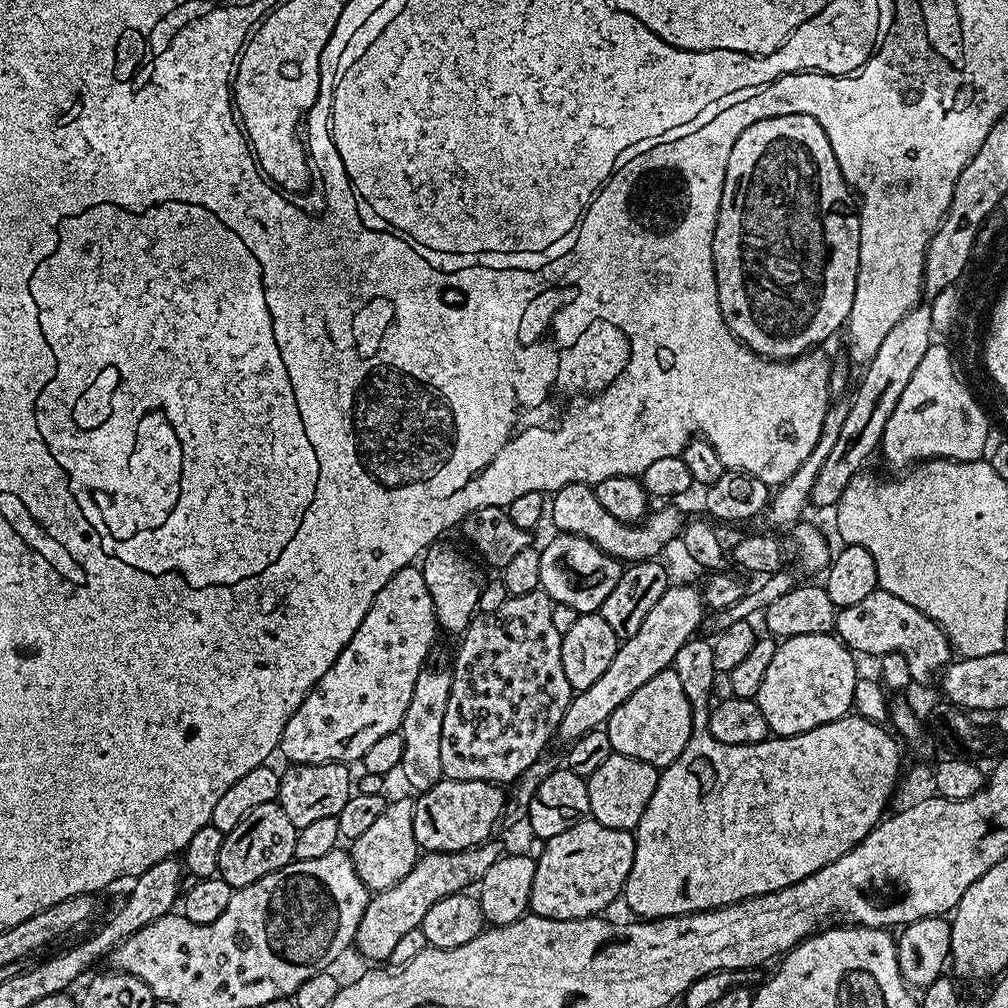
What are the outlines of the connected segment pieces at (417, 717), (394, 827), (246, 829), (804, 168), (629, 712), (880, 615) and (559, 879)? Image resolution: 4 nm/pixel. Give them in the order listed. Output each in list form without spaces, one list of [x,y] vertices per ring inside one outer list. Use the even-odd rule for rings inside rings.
[[[425,666],[414,681],[414,694],[410,694],[410,706],[402,718],[398,731],[402,734],[404,749],[399,775],[408,779],[408,784],[417,793],[430,790],[444,776],[442,770],[442,718],[446,718],[446,702],[450,702],[452,674],[447,667]]]
[[[396,800],[385,803],[378,818],[368,830],[356,840],[351,841],[350,855],[358,878],[368,887],[369,893],[375,894],[394,886],[416,865],[418,845],[414,838],[413,801]]]
[[[271,800],[250,810],[234,830],[224,833],[222,850],[218,850],[218,876],[235,890],[258,882],[258,878],[266,878],[266,874],[274,874],[274,870],[282,870],[282,866],[294,859],[297,831],[277,801]]]
[[[806,114],[775,116],[754,122],[754,126],[738,134],[738,142],[734,142],[734,150],[730,150],[730,158],[726,162],[726,182],[722,186],[722,202],[714,230],[712,257],[722,318],[736,335],[736,339],[756,355],[764,356],[768,360],[795,360],[797,356],[819,349],[816,347],[823,340],[830,339],[839,328],[841,331],[847,325],[848,315],[854,306],[854,290],[860,269],[860,218],[853,201],[852,204],[848,201],[848,192],[850,193],[850,186],[844,180],[838,158],[834,158],[830,138],[826,138],[826,130],[822,130],[822,126],[814,122],[814,118]]]
[[[664,668],[646,686],[638,686],[606,725],[613,753],[630,758],[638,758],[647,764],[653,764],[657,770],[663,770],[675,762],[678,754],[691,738],[691,710],[686,693],[682,690],[681,679],[676,669]]]
[[[883,590],[866,594],[866,598],[862,598],[862,602],[854,606],[839,609],[834,632],[847,648],[857,653],[865,652],[874,658],[881,658],[888,652],[904,655],[917,685],[930,683],[931,672],[939,673],[954,656],[947,634],[935,620],[922,614],[922,610],[910,606],[910,602],[902,602],[902,598],[894,598],[894,594]],[[920,652],[924,652],[924,661],[921,664]]]
[[[591,818],[580,820],[570,830],[562,830],[545,842],[545,850],[536,861],[534,882],[528,903],[531,915],[555,920],[581,920],[587,916],[600,916],[603,908],[621,899],[624,883],[628,880],[630,866],[634,866],[635,835],[627,828],[602,826]]]

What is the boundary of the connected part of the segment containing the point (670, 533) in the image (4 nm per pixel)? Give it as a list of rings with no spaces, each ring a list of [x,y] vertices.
[[[567,484],[551,493],[550,520],[552,516],[552,524],[556,527],[557,533],[581,536],[594,542],[594,546],[598,546],[618,561],[635,562],[659,557],[659,552],[672,539],[675,541],[681,535],[682,519],[680,520],[679,510],[664,507],[668,506],[660,506],[657,512],[649,511],[643,520],[627,524],[614,518],[614,514],[610,514],[610,510],[606,510],[602,502],[598,502],[595,487],[586,484]]]

